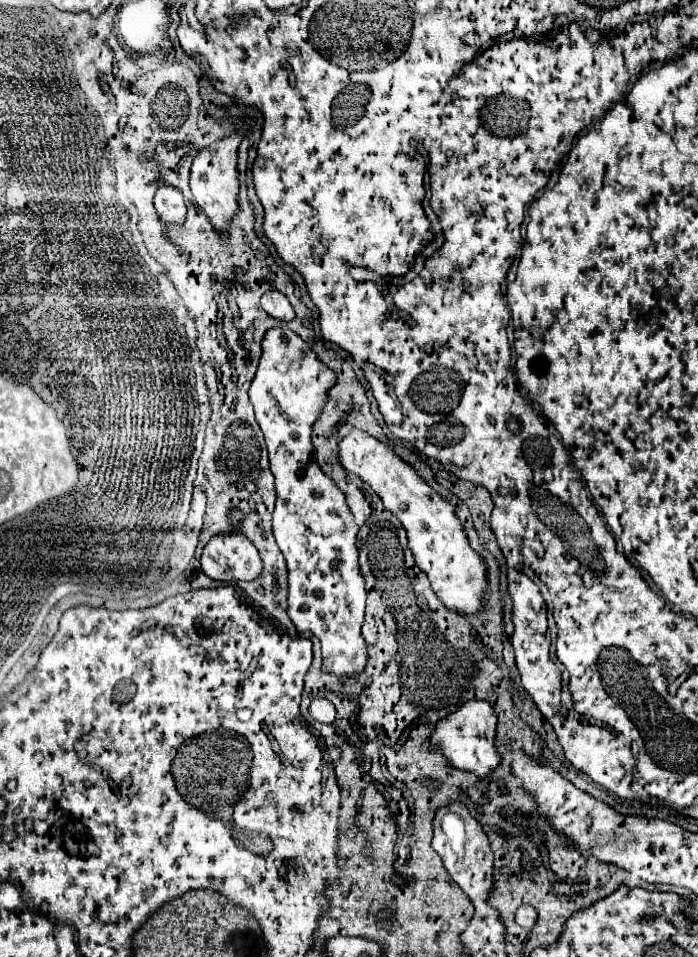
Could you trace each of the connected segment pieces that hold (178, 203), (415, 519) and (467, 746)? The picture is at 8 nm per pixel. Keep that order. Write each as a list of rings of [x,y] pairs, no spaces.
[[[161,184],[157,194],[155,194],[155,208],[159,218],[165,224],[175,224],[175,222],[183,222],[185,220],[185,202],[183,202],[183,194],[171,186],[171,184]]]
[[[353,430],[339,444],[339,460],[349,474],[357,474],[367,482],[383,500],[383,504],[403,522],[409,538],[409,546],[415,554],[415,562],[429,576],[429,582],[439,600],[461,614],[475,614],[481,608],[481,600],[487,594],[485,564],[479,554],[469,546],[467,534],[455,516],[453,506],[443,500],[417,472],[393,454],[389,446],[375,440],[367,432]]]
[[[471,700],[471,702],[465,702],[457,712],[437,722],[431,742],[441,748],[449,764],[453,764],[455,768],[471,770],[479,776],[485,776],[493,772],[501,762],[501,756],[495,750],[495,728],[497,728],[497,718],[491,706],[481,700]]]

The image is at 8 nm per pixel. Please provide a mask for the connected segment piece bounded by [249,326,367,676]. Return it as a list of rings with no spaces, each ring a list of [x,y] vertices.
[[[287,326],[267,330],[263,338],[263,356],[259,360],[257,374],[251,382],[249,398],[255,406],[255,418],[265,434],[265,444],[269,450],[271,472],[275,476],[277,488],[277,504],[273,512],[273,534],[275,540],[287,560],[289,570],[289,618],[293,620],[297,632],[311,630],[323,648],[323,668],[327,672],[343,674],[359,674],[365,668],[365,640],[361,636],[363,612],[365,612],[365,582],[359,572],[357,562],[357,544],[355,536],[359,526],[353,520],[353,514],[345,502],[345,494],[339,486],[321,472],[315,460],[315,448],[311,442],[313,424],[319,418],[327,392],[337,384],[337,376],[331,368],[327,368],[317,354],[309,348],[305,340],[301,340]]]

